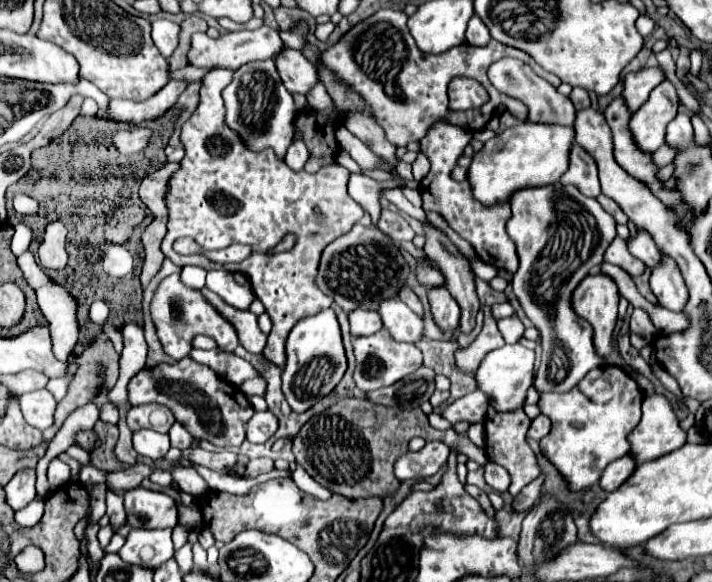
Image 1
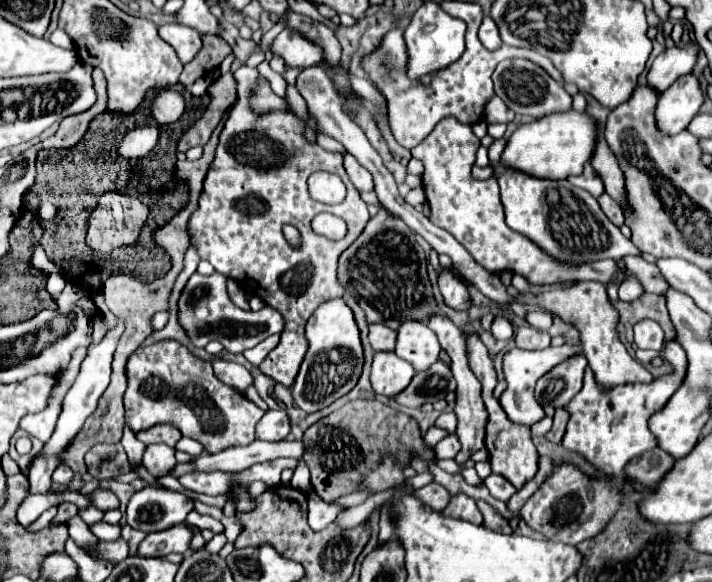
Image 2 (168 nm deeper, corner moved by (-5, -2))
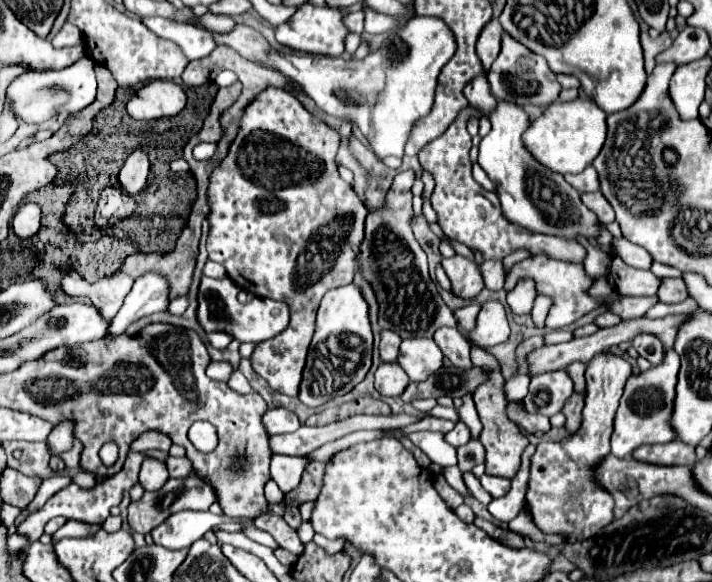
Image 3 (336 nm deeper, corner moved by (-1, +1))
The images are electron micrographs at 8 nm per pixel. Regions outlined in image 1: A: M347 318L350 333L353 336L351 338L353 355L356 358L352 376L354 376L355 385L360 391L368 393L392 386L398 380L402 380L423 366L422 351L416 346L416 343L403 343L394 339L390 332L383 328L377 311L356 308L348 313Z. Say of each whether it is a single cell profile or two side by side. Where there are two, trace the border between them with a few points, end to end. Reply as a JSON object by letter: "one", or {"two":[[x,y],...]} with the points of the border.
{"A":{"two":[[382,327],[373,334],[353,336]]}}

